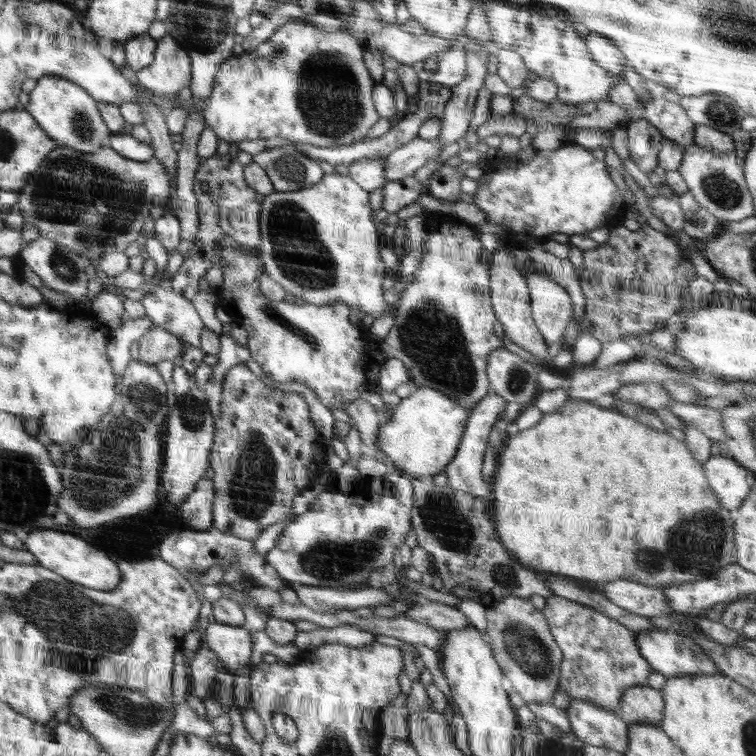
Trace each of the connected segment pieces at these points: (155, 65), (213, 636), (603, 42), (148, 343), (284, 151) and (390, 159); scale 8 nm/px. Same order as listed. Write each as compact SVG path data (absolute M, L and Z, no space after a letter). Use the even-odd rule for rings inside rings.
M169 33L157 40L156 51L153 62L147 68L136 71L139 83L150 90L154 95L162 97L162 99L172 99L179 94L182 88L191 85L191 62L186 51L178 48L178 44L172 40Z
M216 621L208 625L205 633L206 641L202 645L218 655L224 670L235 674L251 662L254 642L245 625L232 626Z
M590 32L586 36L585 44L592 54L592 58L610 74L621 74L623 69L628 66L625 56L609 37Z
M154 326L140 338L138 346L138 361L156 365L181 356L186 343L166 329Z
M292 145L265 149L253 156L272 181L275 191L294 192L320 182L325 175L318 161L308 158Z
M415 136L385 158L385 179L388 182L413 176L427 160L436 159L442 150L443 144L438 139L424 140Z

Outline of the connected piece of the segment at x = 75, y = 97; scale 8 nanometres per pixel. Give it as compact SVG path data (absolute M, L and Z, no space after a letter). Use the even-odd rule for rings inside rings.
M48 75L37 79L25 111L32 114L48 138L55 140L58 146L70 147L84 154L96 152L100 147L108 145L112 133L100 117L98 102L84 88L63 76Z

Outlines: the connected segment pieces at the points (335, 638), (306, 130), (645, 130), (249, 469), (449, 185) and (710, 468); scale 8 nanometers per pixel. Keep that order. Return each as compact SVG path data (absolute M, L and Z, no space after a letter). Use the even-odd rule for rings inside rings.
M354 624L342 625L329 629L316 629L313 631L300 631L294 637L294 644L301 650L320 646L321 644L342 644L352 647L364 646L374 641L375 632L360 628Z
M294 18L290 19L286 24L279 26L278 30L262 44L258 45L255 50L244 51L238 55L228 57L218 69L216 73L212 92L206 101L202 102L202 119L206 127L210 127L214 134L222 140L232 142L246 140L254 140L255 138L274 138L280 136L293 142L305 142L319 147L337 147L358 142L367 132L378 122L381 117L378 115L373 104L373 90L376 81L370 77L364 60L362 59L363 46L360 46L350 34L345 32L324 32L310 24L298 21Z
M638 119L626 126L626 134L630 159L649 176L658 164L657 156L664 140L662 133L648 120Z
M246 363L233 366L224 375L220 406L210 456L215 489L212 528L255 541L268 526L292 519L294 497L305 490L319 472L327 468L324 452L327 440L314 427L308 404L302 394L284 392L273 383L257 379L246 367Z
M444 164L436 174L429 176L427 193L438 200L458 201L461 194L460 183L464 177L458 167Z
M730 454L728 458L722 455L712 455L702 468L720 506L727 513L738 510L750 492L750 473Z

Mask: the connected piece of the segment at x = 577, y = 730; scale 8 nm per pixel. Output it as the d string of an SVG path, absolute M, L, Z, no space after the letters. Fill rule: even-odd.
M572 699L567 706L571 732L586 745L624 754L628 744L628 725L614 711L590 701Z

